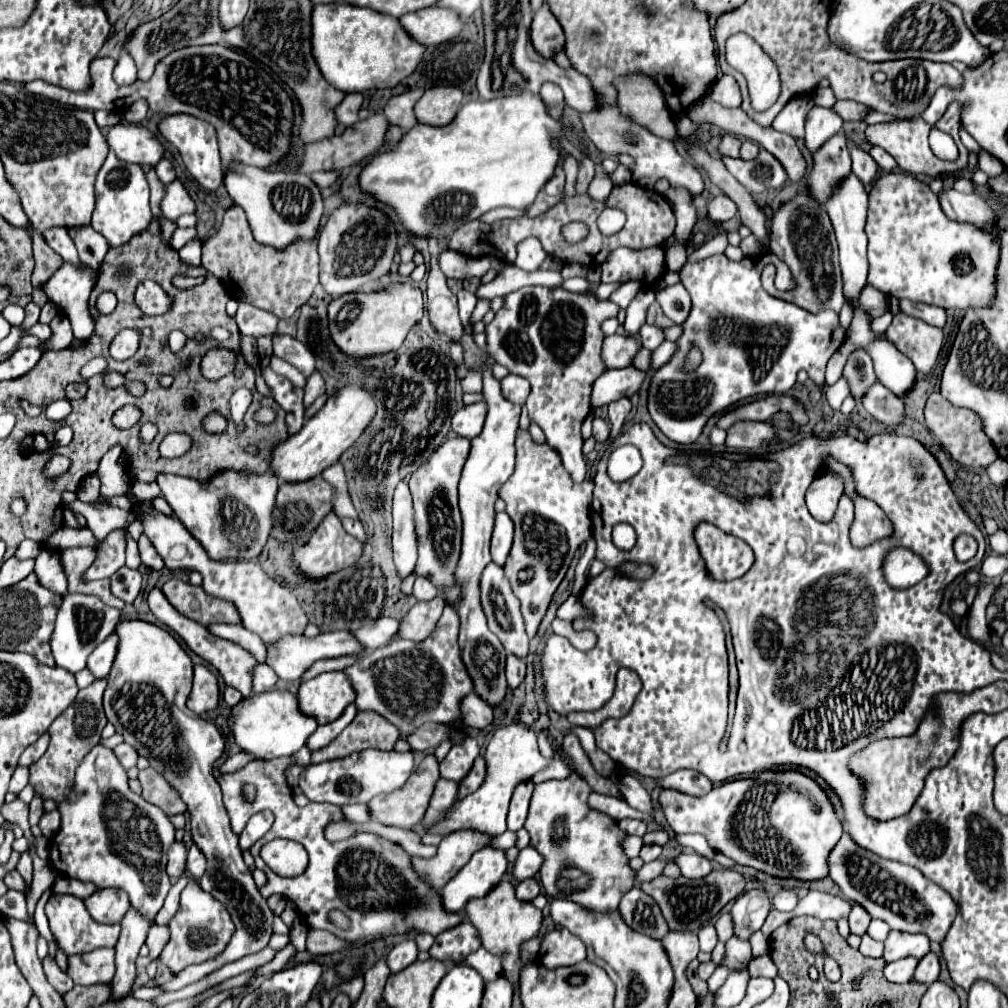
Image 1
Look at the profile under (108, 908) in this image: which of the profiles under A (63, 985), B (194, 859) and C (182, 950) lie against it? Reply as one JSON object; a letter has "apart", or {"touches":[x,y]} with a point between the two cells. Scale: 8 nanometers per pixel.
{"A":"apart","B":"apart","C":"apart"}

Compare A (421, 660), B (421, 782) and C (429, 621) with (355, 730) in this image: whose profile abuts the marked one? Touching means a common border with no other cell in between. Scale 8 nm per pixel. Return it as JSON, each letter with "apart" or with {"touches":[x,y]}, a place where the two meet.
{"A":{"touches":[384,719]},"B":"apart","C":"apart"}

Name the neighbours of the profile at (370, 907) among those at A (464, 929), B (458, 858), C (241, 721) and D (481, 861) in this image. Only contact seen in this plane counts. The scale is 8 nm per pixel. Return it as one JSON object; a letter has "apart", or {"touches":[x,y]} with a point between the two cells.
{"A":{"touches":[450,928]},"B":{"touches":[422,876]},"C":{"touches":[274,758]},"D":{"touches":[445,907]}}

